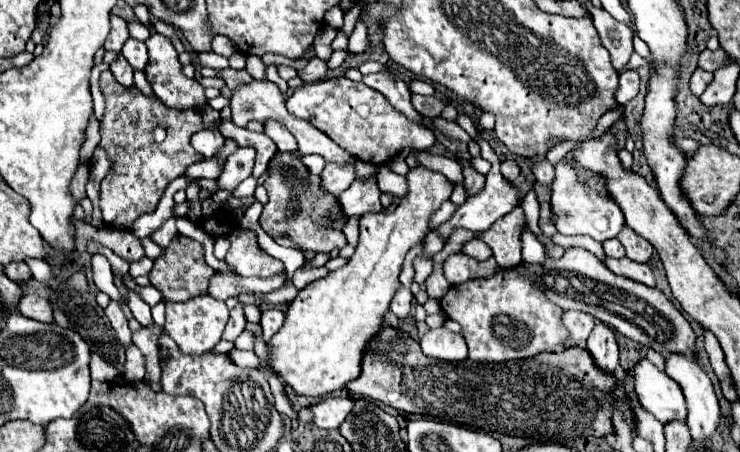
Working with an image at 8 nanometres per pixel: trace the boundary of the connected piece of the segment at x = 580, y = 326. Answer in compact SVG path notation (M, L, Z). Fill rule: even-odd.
M569 310L563 311L561 323L569 331L569 337L565 339L565 347L573 347L573 345L583 345L587 341L591 329L596 324L596 319L589 313Z

